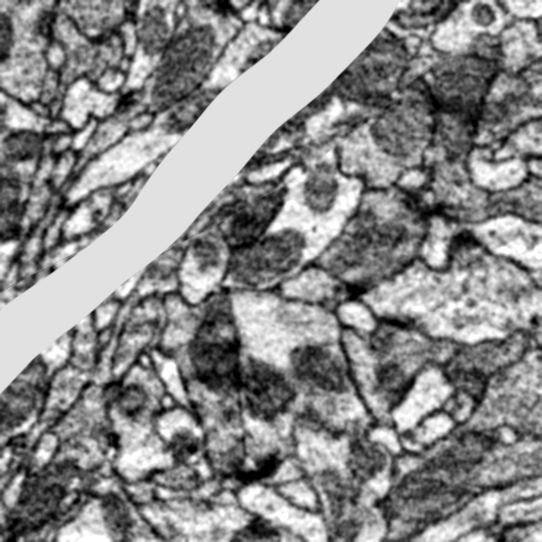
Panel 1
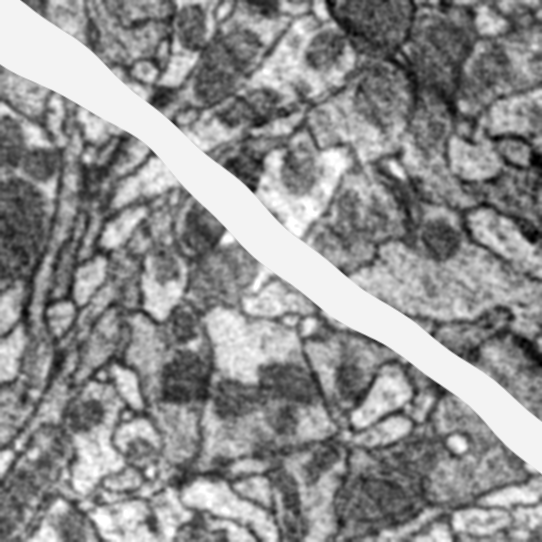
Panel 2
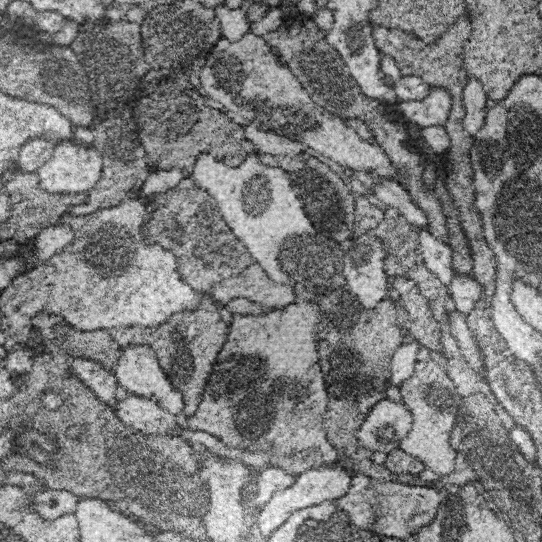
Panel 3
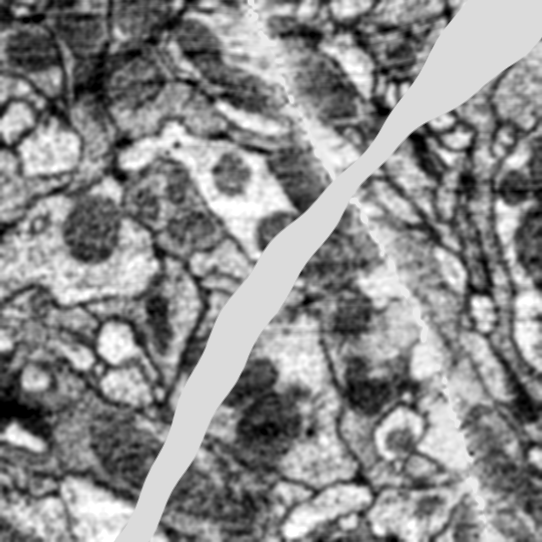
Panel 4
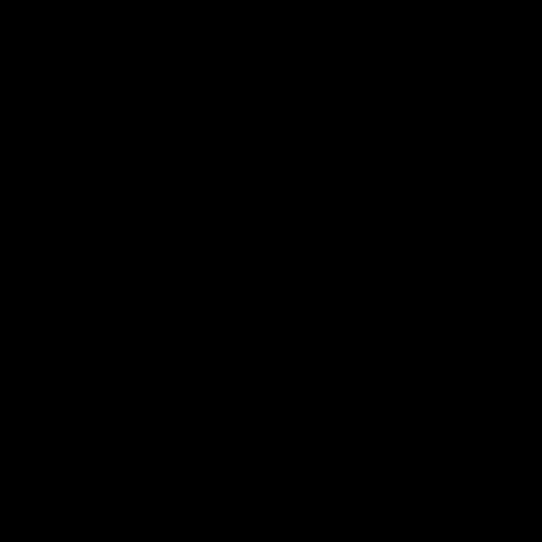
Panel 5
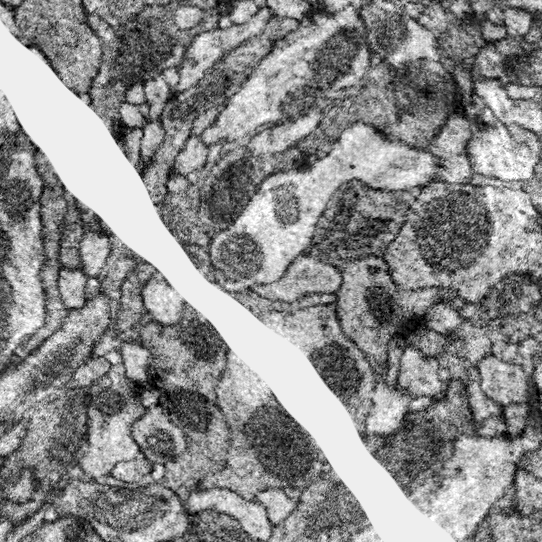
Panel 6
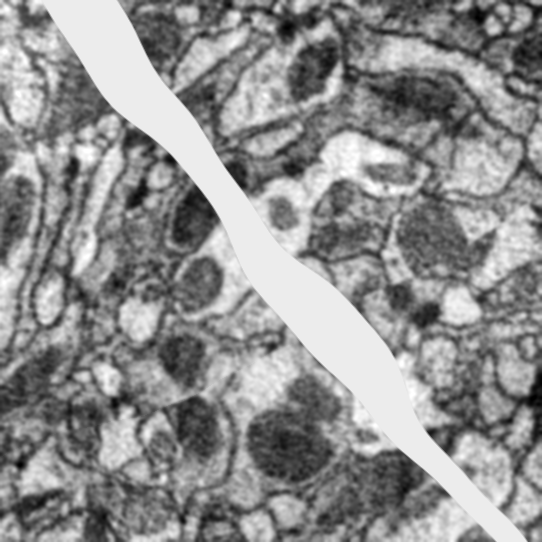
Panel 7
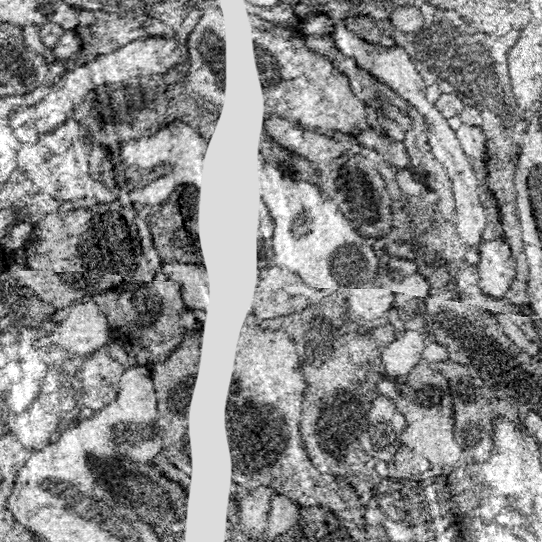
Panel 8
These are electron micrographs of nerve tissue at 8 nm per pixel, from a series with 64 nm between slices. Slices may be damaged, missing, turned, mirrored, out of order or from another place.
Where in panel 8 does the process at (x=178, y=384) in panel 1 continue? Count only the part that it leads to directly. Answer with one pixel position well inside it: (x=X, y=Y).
(x=403, y=354)

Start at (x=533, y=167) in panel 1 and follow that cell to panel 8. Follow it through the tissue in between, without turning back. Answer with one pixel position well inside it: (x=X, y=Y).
(x=138, y=59)

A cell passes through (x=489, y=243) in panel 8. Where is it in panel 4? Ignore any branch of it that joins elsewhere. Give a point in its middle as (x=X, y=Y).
(x=481, y=309)

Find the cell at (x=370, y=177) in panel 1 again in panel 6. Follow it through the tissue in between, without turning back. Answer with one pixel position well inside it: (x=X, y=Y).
(x=405, y=112)

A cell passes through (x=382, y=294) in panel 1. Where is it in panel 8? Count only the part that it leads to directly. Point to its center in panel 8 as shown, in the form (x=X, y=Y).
(x=95, y=254)

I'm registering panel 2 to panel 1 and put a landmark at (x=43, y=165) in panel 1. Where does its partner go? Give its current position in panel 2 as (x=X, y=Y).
(x=65, y=179)

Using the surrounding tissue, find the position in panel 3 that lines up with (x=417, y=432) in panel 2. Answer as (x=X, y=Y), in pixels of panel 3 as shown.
(x=114, y=419)

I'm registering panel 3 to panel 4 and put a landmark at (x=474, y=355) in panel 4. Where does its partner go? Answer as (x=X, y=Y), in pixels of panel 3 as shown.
(x=453, y=331)

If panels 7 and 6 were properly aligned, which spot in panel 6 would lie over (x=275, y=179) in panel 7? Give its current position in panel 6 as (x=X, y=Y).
(x=282, y=178)

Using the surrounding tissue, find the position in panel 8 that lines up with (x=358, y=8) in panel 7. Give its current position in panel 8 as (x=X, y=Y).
(x=182, y=5)

